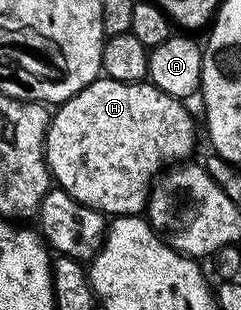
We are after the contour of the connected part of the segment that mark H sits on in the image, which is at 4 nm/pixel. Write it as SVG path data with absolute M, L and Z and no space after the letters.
M106 77L95 79L85 89L78 91L72 99L67 99L54 108L51 124L47 126L47 168L51 170L52 180L57 184L58 190L69 193L69 197L103 212L108 217L139 215L146 208L148 194L160 172L194 156L191 154L195 151L195 119L187 112L187 106L184 100L169 97L169 93L161 93L161 89L157 89L150 81L126 83Z

